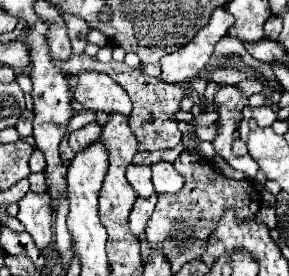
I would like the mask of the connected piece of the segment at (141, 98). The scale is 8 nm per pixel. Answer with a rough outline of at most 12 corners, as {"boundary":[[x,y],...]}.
{"boundary":[[73,54],[65,74],[97,70],[133,102],[129,126],[139,150],[181,142],[183,86],[163,84],[139,68]]}

